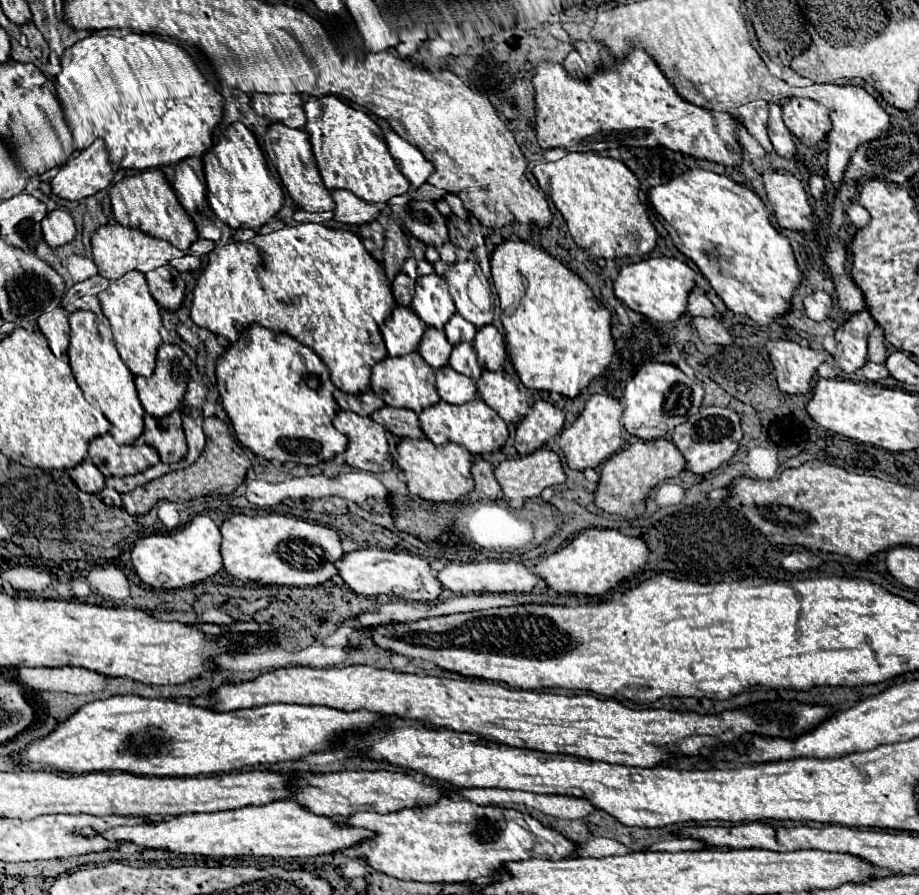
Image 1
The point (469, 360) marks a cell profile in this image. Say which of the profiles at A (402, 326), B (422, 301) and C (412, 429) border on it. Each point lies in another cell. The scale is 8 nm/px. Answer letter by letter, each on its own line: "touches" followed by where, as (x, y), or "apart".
A: apart
B: apart
C: apart

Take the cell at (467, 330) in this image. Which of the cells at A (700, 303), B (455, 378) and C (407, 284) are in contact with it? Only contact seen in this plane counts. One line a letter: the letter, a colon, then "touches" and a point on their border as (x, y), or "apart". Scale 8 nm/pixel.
A: apart
B: apart
C: apart

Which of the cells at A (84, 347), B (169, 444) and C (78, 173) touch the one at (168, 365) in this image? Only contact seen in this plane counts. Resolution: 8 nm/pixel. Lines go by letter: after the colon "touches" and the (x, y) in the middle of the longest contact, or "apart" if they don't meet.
A: touches (137, 394)
B: touches (160, 416)
C: apart

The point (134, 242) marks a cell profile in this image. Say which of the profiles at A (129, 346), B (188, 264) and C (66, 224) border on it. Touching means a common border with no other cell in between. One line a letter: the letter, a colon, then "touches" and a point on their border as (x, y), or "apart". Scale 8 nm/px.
A: touches (127, 272)
B: touches (175, 258)
C: apart

